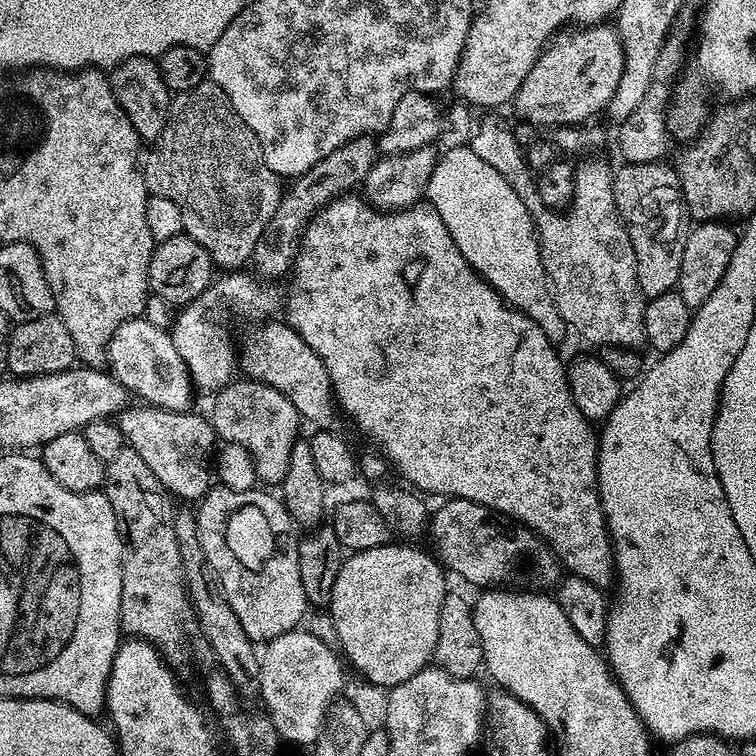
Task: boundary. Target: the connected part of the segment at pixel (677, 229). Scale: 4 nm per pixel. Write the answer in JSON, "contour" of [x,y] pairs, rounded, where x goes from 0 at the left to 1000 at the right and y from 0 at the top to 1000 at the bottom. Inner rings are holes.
{"contour":[[[825,214],[820,224],[813,224],[810,235],[812,267],[820,291],[833,310],[844,352],[844,378],[854,394],[881,389],[898,377],[902,331],[913,306],[913,287],[910,274],[905,271],[898,226],[878,216]]]}

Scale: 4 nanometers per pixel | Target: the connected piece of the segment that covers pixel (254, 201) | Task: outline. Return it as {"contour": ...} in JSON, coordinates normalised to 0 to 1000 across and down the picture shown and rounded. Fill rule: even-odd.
{"contour":[[[279,108],[250,122],[231,123],[222,140],[220,167],[200,196],[201,202],[197,206],[194,202],[188,217],[192,243],[210,258],[235,267],[243,307],[272,329],[287,356],[321,356],[317,353],[332,345],[336,325],[341,325],[341,315],[347,315],[347,304],[352,304],[352,294],[357,294],[357,288],[362,288],[362,278],[368,278],[373,238],[362,230],[362,225],[357,225],[357,220],[352,220],[352,209],[336,172],[320,161],[304,130],[299,130],[296,120]]]}

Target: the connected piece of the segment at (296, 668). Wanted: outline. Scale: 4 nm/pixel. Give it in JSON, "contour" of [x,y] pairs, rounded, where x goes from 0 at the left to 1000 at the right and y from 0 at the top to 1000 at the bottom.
{"contour":[[[388,833],[353,848],[343,869],[341,921],[343,925],[349,925],[349,931],[354,935],[353,951],[365,962],[372,980],[417,985],[437,946],[437,938],[446,930],[444,919],[455,910],[456,880],[451,869],[435,853],[415,844],[415,839],[401,833]]]}

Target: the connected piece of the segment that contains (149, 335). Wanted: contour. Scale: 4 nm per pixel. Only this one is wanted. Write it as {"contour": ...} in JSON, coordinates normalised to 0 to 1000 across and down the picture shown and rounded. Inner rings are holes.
{"contour":[[[189,421],[161,426],[143,452],[142,485],[147,496],[176,525],[187,524],[189,533],[231,545],[245,544],[254,529],[257,511],[251,504],[249,485],[235,468],[226,443],[209,431],[198,431]]]}

